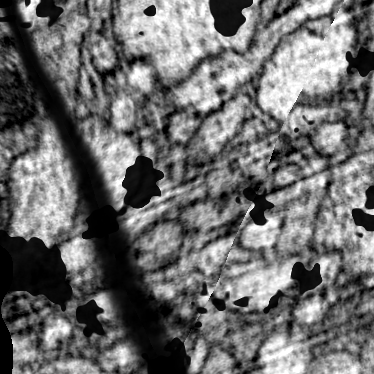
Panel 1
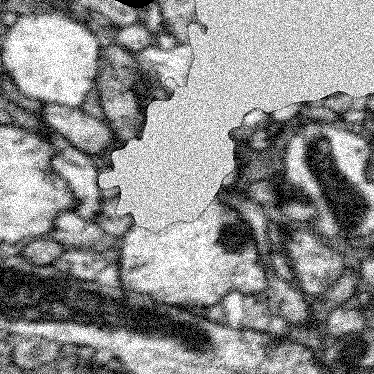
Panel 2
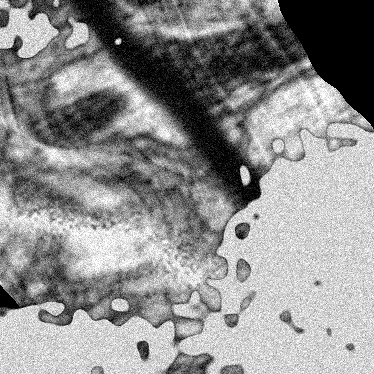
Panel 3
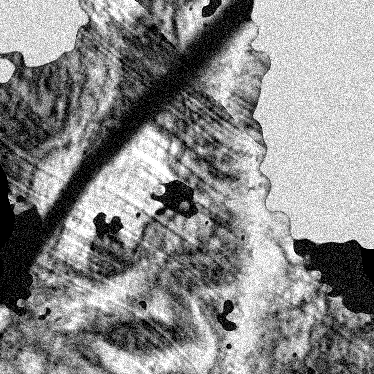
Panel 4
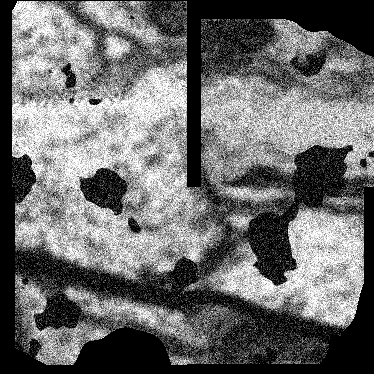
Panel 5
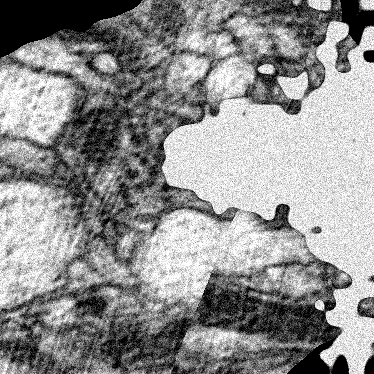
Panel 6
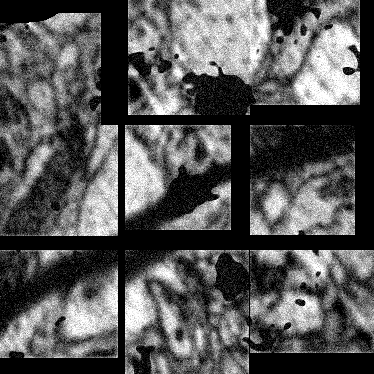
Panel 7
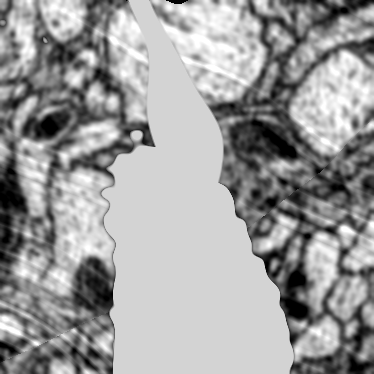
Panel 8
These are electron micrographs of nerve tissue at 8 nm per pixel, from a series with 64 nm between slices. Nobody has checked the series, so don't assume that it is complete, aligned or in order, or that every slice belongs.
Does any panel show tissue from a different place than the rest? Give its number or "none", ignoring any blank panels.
5

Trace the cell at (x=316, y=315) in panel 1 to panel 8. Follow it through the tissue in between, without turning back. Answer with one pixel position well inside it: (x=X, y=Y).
(x=322, y=340)

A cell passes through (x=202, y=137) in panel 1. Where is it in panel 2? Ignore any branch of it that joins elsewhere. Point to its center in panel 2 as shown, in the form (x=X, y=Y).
(x=87, y=133)

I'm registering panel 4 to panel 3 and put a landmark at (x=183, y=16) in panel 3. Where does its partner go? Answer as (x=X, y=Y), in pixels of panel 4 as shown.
(x=92, y=86)

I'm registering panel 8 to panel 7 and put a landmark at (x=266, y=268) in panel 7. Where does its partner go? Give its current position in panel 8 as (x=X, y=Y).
(x=309, y=290)

